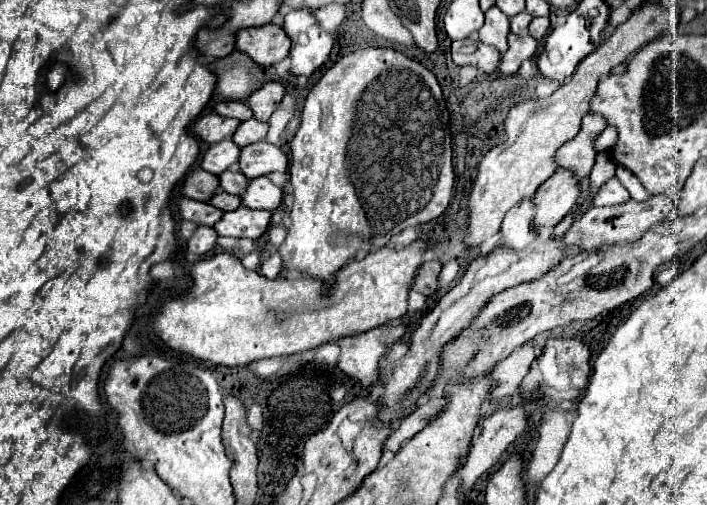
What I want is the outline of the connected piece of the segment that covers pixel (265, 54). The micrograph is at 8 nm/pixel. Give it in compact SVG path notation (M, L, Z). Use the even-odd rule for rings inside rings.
M267 25L267 27L253 27L239 31L235 49L247 53L257 65L269 67L273 63L283 61L289 57L291 51L291 39L283 31L283 27L277 25Z

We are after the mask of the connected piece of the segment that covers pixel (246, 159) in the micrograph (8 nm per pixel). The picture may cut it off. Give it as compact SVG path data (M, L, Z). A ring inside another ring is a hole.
M261 141L253 143L249 147L241 149L241 159L239 159L239 169L247 179L257 179L261 175L269 175L273 171L287 171L287 155L283 149Z

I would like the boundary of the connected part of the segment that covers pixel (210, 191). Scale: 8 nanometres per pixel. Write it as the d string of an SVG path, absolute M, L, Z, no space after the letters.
M193 169L185 183L183 183L183 195L195 201L209 201L215 193L219 193L219 177L203 171L203 169Z

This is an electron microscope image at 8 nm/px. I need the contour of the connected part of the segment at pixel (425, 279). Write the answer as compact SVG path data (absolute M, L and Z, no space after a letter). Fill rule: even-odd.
M437 259L425 261L419 267L419 271L417 271L415 279L413 279L411 289L419 291L423 295L433 295L437 291L437 275L439 275L439 271L441 271L441 263Z

